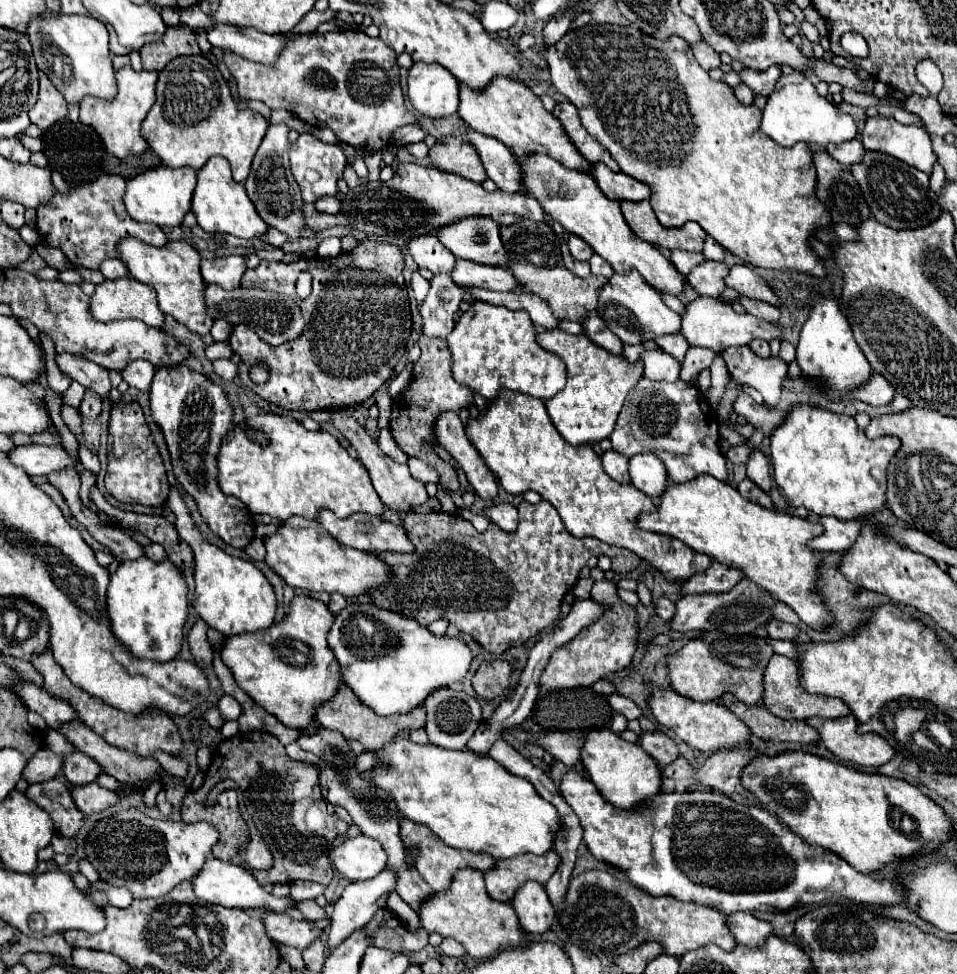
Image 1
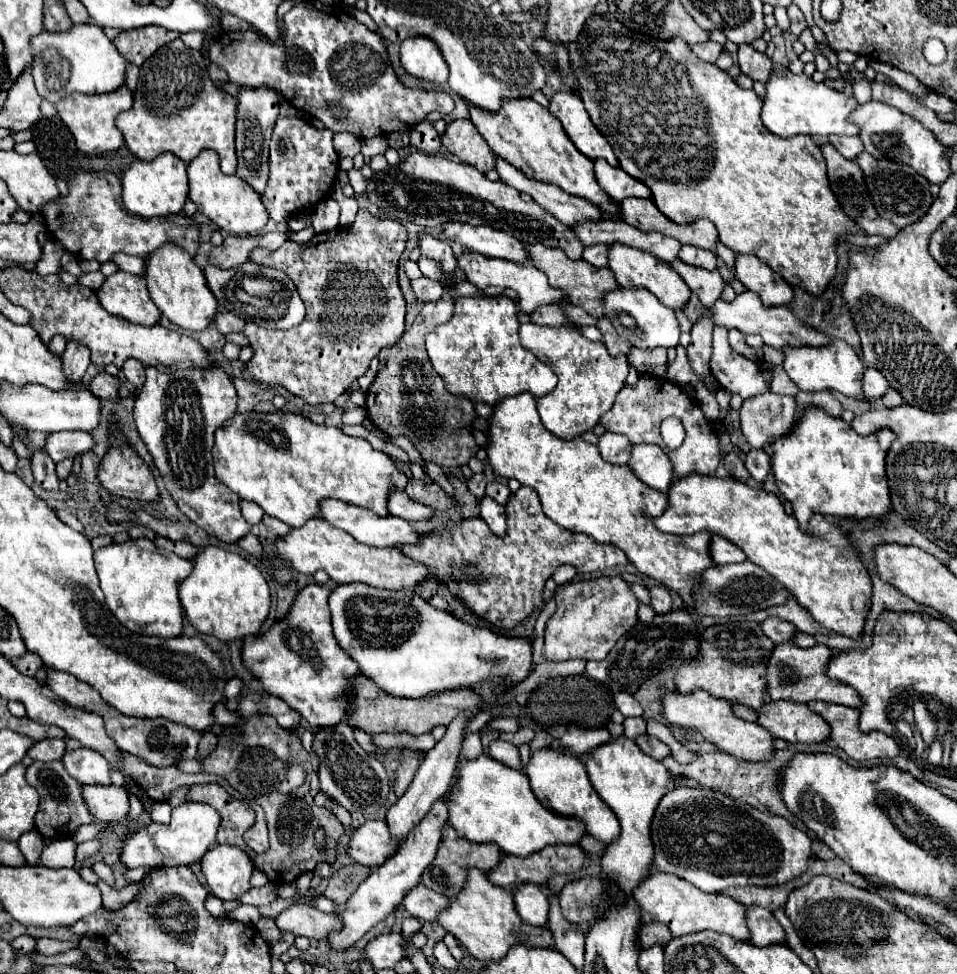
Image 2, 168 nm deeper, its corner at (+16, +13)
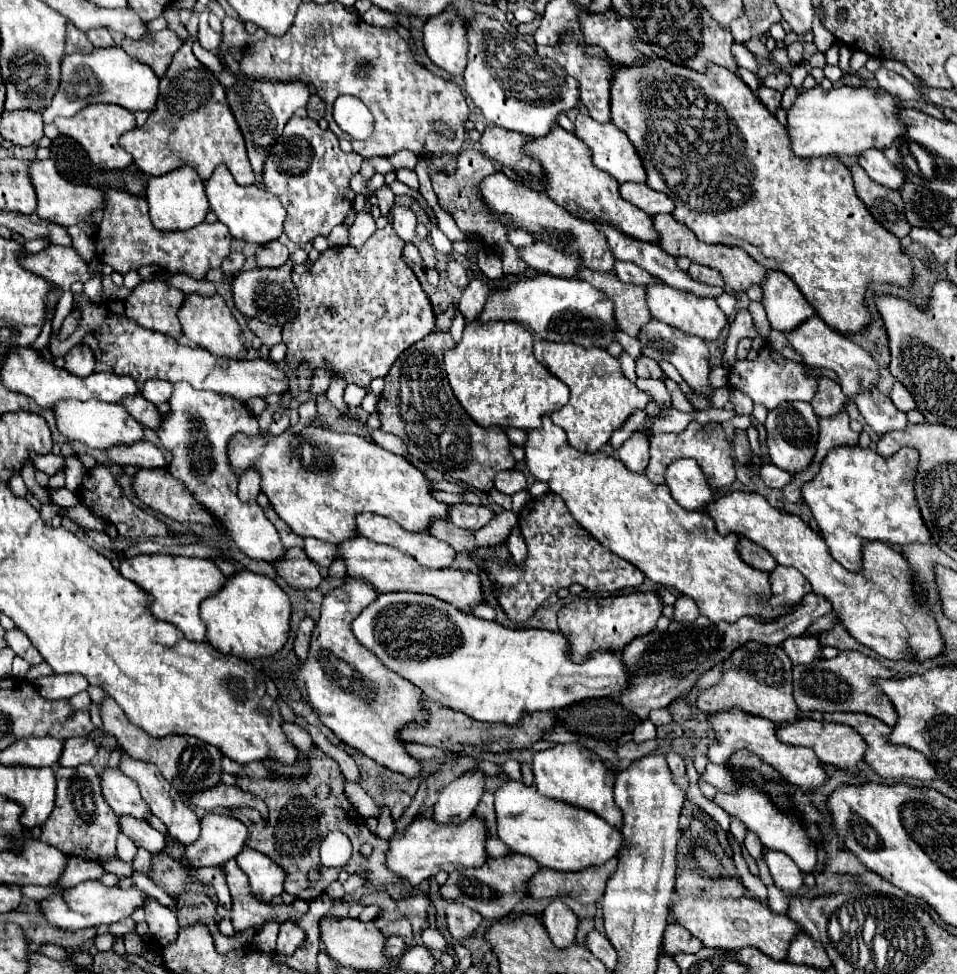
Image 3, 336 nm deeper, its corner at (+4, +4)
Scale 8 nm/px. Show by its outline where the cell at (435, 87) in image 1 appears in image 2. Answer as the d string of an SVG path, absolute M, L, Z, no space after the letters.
M410 37L400 45L400 63L404 71L416 79L428 81L436 87L448 81L448 65L440 57L436 45L426 37Z

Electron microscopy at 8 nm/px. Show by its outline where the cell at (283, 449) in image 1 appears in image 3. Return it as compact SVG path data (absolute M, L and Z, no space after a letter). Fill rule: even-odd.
M306 428L302 434L284 432L280 436L236 434L230 442L230 462L236 476L248 466L254 466L262 476L262 490L266 492L276 514L292 528L294 534L312 536L322 542L342 544L356 536L356 516L360 512L378 512L406 530L424 532L430 522L450 518L450 506L434 498L430 480L404 456L384 450L356 434L342 434L336 430ZM306 450L330 456L332 468L320 470L306 464Z

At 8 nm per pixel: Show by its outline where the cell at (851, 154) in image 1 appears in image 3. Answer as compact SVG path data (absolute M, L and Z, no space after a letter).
M866 150L864 154L858 156L858 160L860 160L860 166L866 170L866 174L874 182L878 182L890 190L900 190L902 184L906 182L902 170L896 164L892 164L884 156L882 150Z

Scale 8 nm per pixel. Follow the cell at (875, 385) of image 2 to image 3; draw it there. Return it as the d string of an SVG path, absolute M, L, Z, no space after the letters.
M896 382L896 384L894 384L890 398L892 398L892 402L894 402L900 410L904 410L904 412L916 410L916 402L914 402L914 398L910 396L910 392L902 386L902 382Z

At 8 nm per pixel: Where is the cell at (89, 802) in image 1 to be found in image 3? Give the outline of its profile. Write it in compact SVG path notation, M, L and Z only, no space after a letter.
M120 816L120 826L124 826L124 834L134 840L136 846L146 848L152 854L160 854L166 848L166 836L152 828L148 822L140 822L136 818Z

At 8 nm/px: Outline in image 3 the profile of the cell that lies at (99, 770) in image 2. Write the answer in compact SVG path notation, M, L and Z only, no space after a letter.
M104 768L100 782L102 782L104 798L112 806L112 810L116 810L116 814L134 816L138 820L146 820L152 814L150 806L146 804L146 800L138 790L138 784L132 782L120 770Z

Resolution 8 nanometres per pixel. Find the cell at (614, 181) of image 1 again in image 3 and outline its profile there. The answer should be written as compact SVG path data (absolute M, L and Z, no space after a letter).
M624 182L620 184L620 194L624 200L632 202L634 206L638 206L650 216L674 210L674 202L666 194L652 190L648 184L632 184L632 182L626 184Z

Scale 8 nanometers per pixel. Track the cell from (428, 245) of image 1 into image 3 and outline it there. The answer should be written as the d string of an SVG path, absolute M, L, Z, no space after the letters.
M450 260L450 262L448 262L448 278L450 278L452 284L456 284L456 286L460 286L460 288L466 288L468 282L470 282L468 272L464 270L462 262L458 262L458 260Z

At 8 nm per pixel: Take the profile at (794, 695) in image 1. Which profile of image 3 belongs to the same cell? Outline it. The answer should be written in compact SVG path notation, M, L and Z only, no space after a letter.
M840 652L840 656L832 658L832 660L816 660L810 664L800 664L800 666L794 666L794 698L796 698L796 704L800 708L802 714L808 714L812 710L818 710L818 712L862 712L862 714L870 714L882 722L886 722L888 726L894 726L896 724L896 708L894 704L890 702L890 698L876 686L876 680L878 678L894 678L894 674L878 660L862 654L862 652Z

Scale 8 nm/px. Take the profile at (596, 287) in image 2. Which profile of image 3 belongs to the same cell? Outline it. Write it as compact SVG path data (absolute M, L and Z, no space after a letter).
M590 270L580 272L580 280L588 280L592 286L604 290L616 302L616 320L622 332L638 338L640 330L652 320L652 314L646 306L646 286L626 284L618 280L614 272Z

